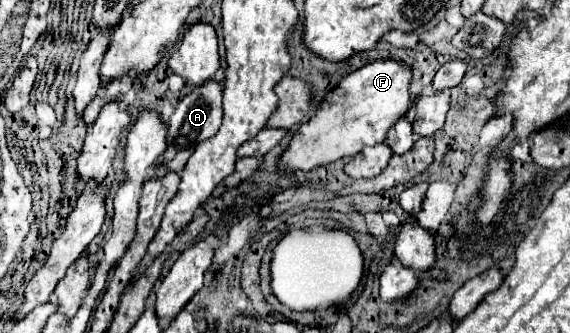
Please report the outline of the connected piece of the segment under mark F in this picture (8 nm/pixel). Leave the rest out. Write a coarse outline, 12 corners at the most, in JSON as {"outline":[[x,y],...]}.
{"outline":[[409,66],[345,76],[281,166],[311,170],[383,142],[411,106]]}

